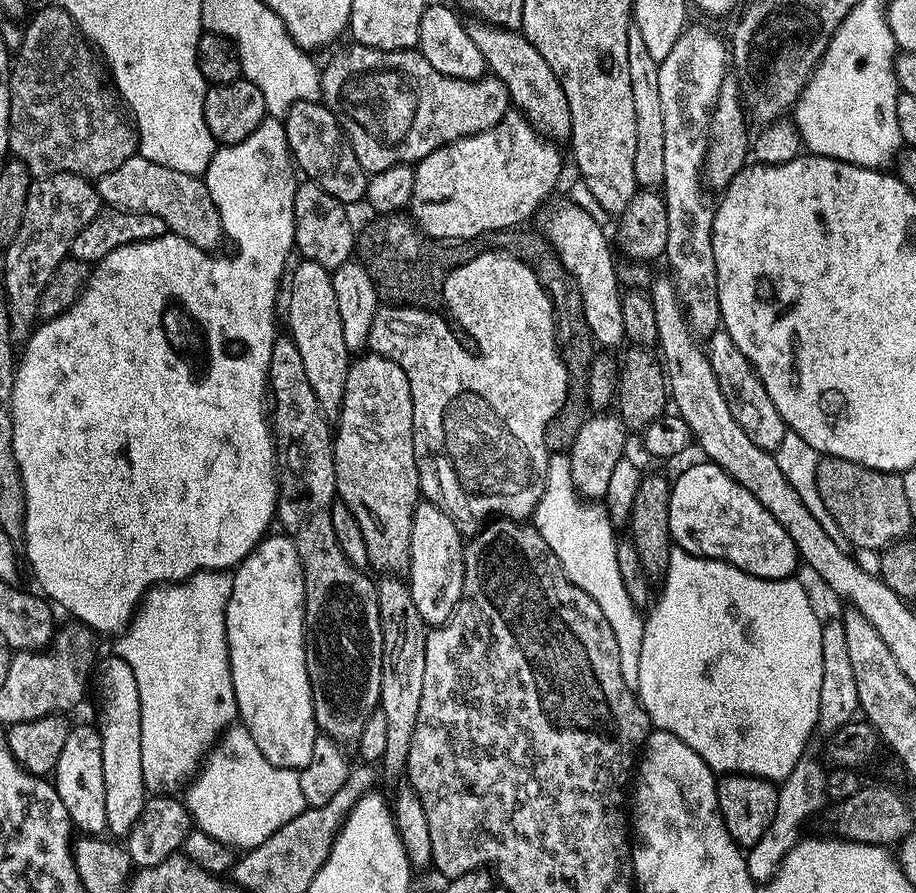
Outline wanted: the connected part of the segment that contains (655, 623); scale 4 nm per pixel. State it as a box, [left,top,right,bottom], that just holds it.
[634,547,824,782]

